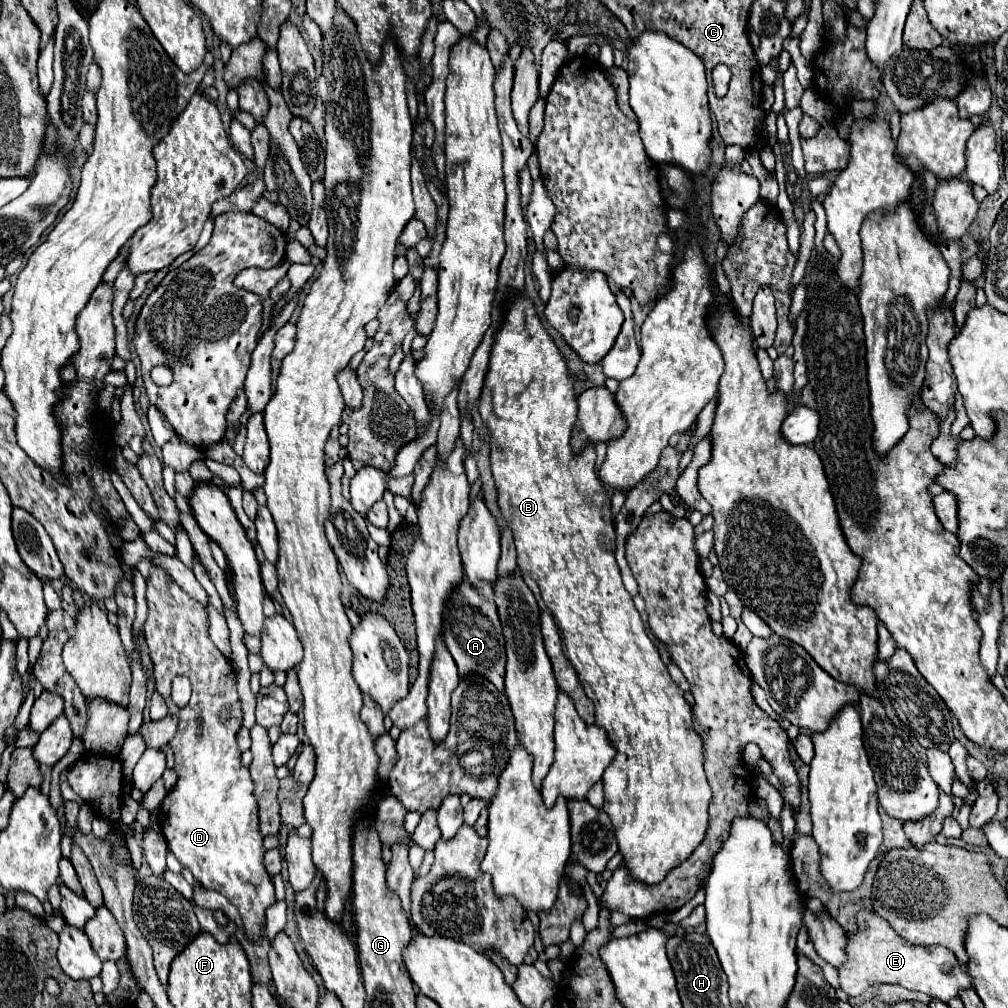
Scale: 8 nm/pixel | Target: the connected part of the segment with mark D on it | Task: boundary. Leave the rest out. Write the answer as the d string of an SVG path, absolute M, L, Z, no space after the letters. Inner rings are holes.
M152 567L148 577L148 589L146 589L146 601L148 601L148 619L144 623L144 635L150 649L150 657L154 663L154 677L156 677L156 691L166 699L168 713L176 715L180 725L176 731L176 737L170 741L170 747L174 749L176 757L176 773L178 781L174 789L166 795L158 819L162 825L162 833L176 855L176 859L188 867L196 881L200 881L206 889L216 889L222 893L232 905L238 907L242 923L250 941L258 941L261 937L261 926L265 919L266 907L276 903L274 895L274 883L270 873L264 865L264 837L260 833L258 825L258 807L254 797L254 783L250 779L248 767L242 767L240 763L240 751L236 745L236 735L242 727L242 711L240 711L240 699L236 693L236 681L230 661L216 649L216 645L206 635L206 609L196 599L188 597L160 567ZM176 675L186 675L192 683L192 697L190 703L182 709L176 707L176 703L170 697L170 685ZM230 709L230 717L222 721L220 711ZM198 717L202 719L202 737L196 735L198 729Z

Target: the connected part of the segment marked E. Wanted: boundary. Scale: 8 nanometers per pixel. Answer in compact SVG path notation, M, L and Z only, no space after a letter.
M868 911L860 915L860 931L856 935L848 935L848 963L838 969L838 973L840 987L850 997L860 997L870 987L892 983L926 993L946 1003L954 997L960 997L960 991L972 989L972 977L968 975L968 971L964 971L952 951L948 951L946 947L912 945L902 935L898 935L886 919Z

